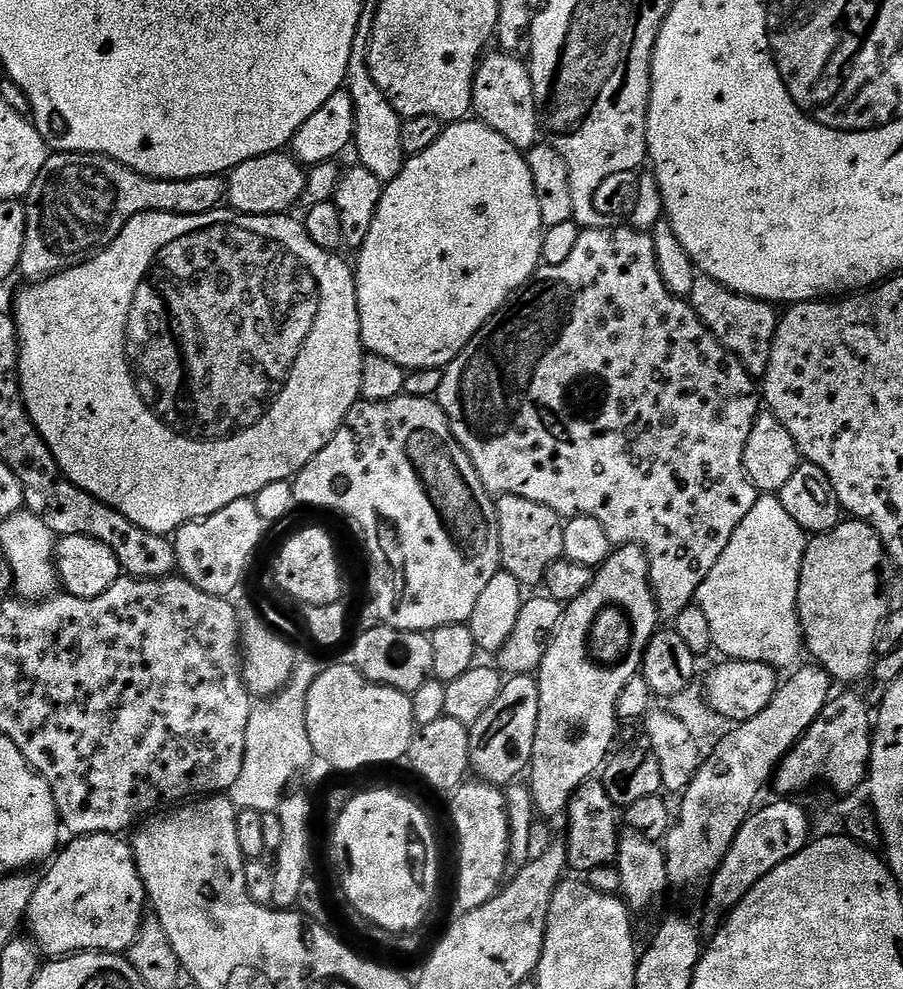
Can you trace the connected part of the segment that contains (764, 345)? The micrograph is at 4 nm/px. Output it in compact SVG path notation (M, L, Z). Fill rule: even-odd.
M703 274L696 277L690 303L700 321L712 331L712 337L730 355L737 356L753 378L763 378L766 368L770 366L770 350L778 323L777 309L767 300L740 296Z

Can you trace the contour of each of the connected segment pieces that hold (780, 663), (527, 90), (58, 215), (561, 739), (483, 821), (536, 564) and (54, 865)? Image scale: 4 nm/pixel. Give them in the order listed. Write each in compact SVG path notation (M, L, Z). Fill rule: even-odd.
M757 495L754 506L746 518L734 530L726 550L722 550L722 558L706 574L706 582L702 589L702 607L707 614L706 619L712 623L712 647L720 648L721 657L729 660L745 660L760 662L771 668L791 669L796 659L802 656L802 637L800 619L798 618L798 586L804 551L808 549L809 537L803 528L790 518L786 506L782 506L779 495Z
M492 51L481 59L472 80L472 112L475 119L498 130L506 142L518 149L534 148L542 136L542 117L536 106L529 65L521 57Z
M57 152L49 155L46 166L42 166L42 174L34 178L34 186L30 186L26 197L26 242L22 246L19 275L24 275L25 281L39 282L65 272L67 268L85 264L97 252L110 246L118 234L122 234L122 226L126 226L130 218L143 212L197 216L217 211L225 200L226 180L223 175L189 180L156 180L153 176L143 176L141 172L127 168L109 156L93 156L91 152Z
M625 544L613 551L593 575L587 590L565 607L560 626L538 669L539 713L530 765L530 791L535 811L541 817L563 817L572 797L595 777L592 776L595 772L597 775L603 769L613 751L612 743L616 740L618 694L622 694L630 678L637 676L643 661L644 651L640 648L642 642L636 640L632 648L636 648L637 660L632 660L632 664L624 664L624 668L616 668L616 672L600 672L600 668L592 668L592 664L572 664L572 652L580 652L580 648L584 648L588 620L592 620L592 616L596 616L604 604L610 606L618 598L610 586L626 586L624 582L616 582L614 574L636 574L638 578L649 578L648 556L636 544Z
M465 782L452 800L452 824L460 839L460 869L456 872L456 904L461 913L489 904L505 883L508 822L505 793L495 784Z
M500 496L495 501L495 506L503 571L509 572L522 586L543 585L550 566L554 566L564 554L562 534L566 523L565 517L550 510L550 506L530 502L530 498L521 496Z
M114 834L77 837L71 842L73 844L65 852L63 849L47 865L48 873L39 877L34 898L28 907L27 935L48 958L63 958L81 952L127 953L139 938L148 904L148 892L138 874L131 843Z

